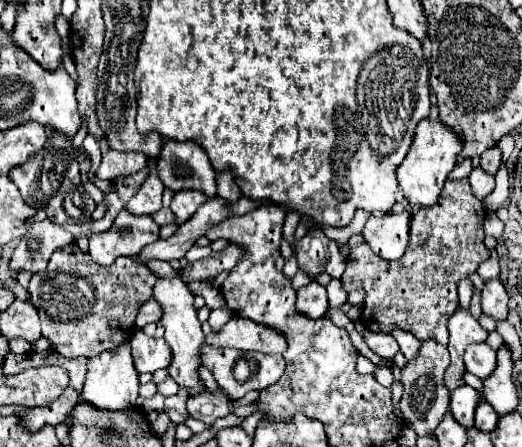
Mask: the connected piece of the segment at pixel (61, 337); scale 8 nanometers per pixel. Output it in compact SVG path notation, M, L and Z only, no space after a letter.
M69 244L51 256L45 272L31 276L29 296L31 304L39 310L41 316L41 334L51 342L53 350L65 358L91 358L103 350L113 350L131 338L141 302L153 298L153 282L157 282L157 278L153 278L153 274L149 274L149 270L135 258L117 258L111 266L97 266L89 254L79 250L77 244Z

